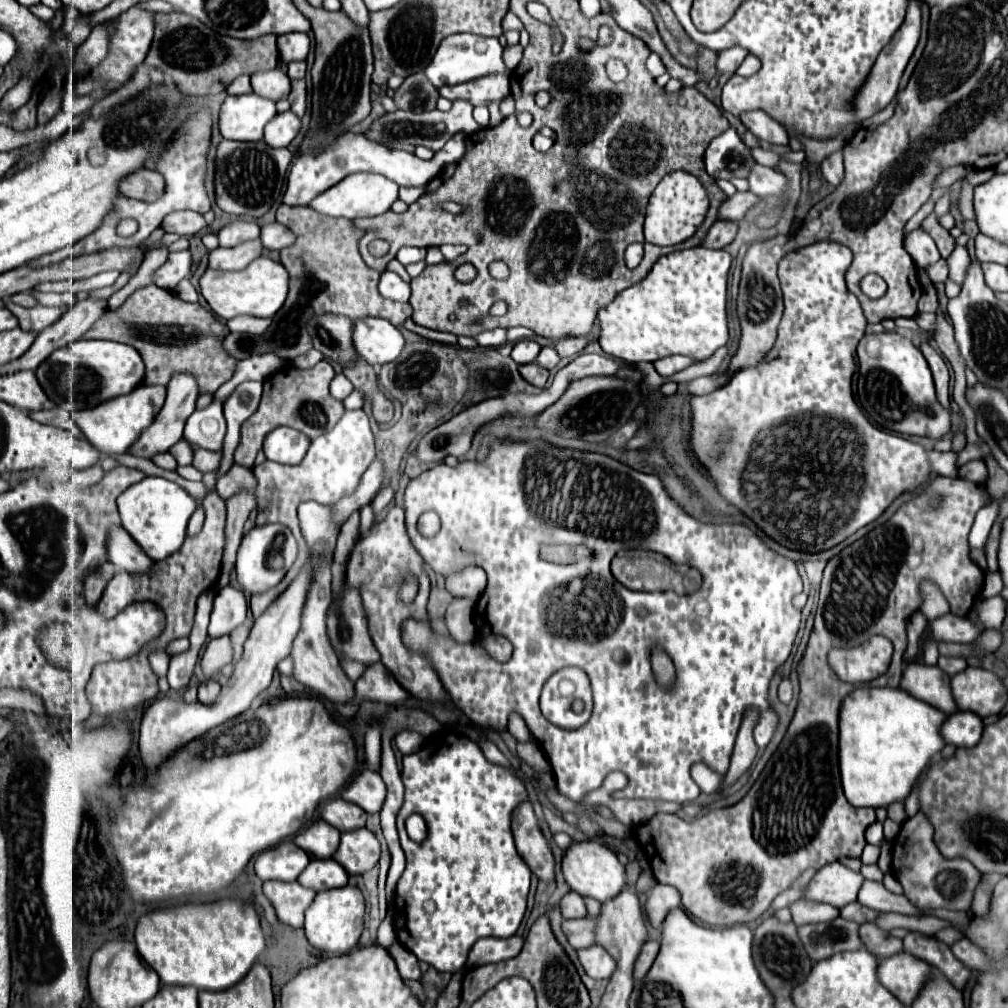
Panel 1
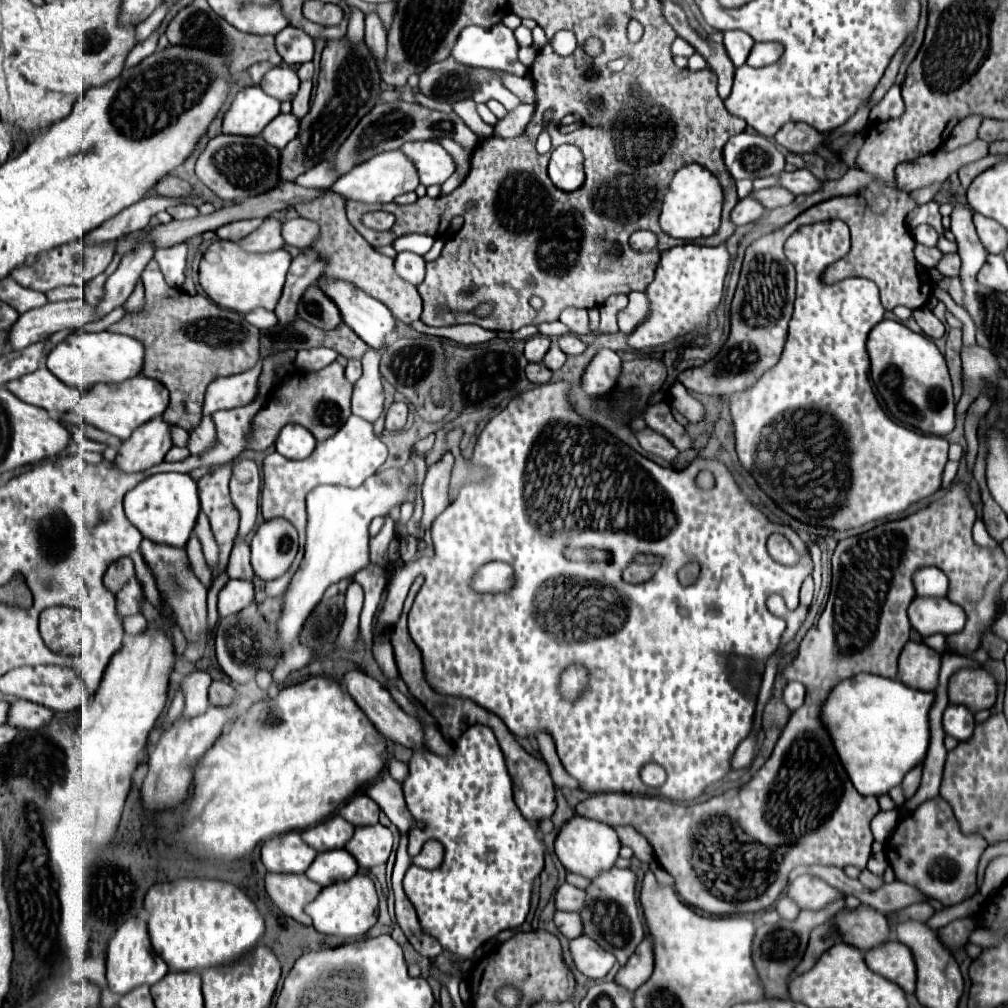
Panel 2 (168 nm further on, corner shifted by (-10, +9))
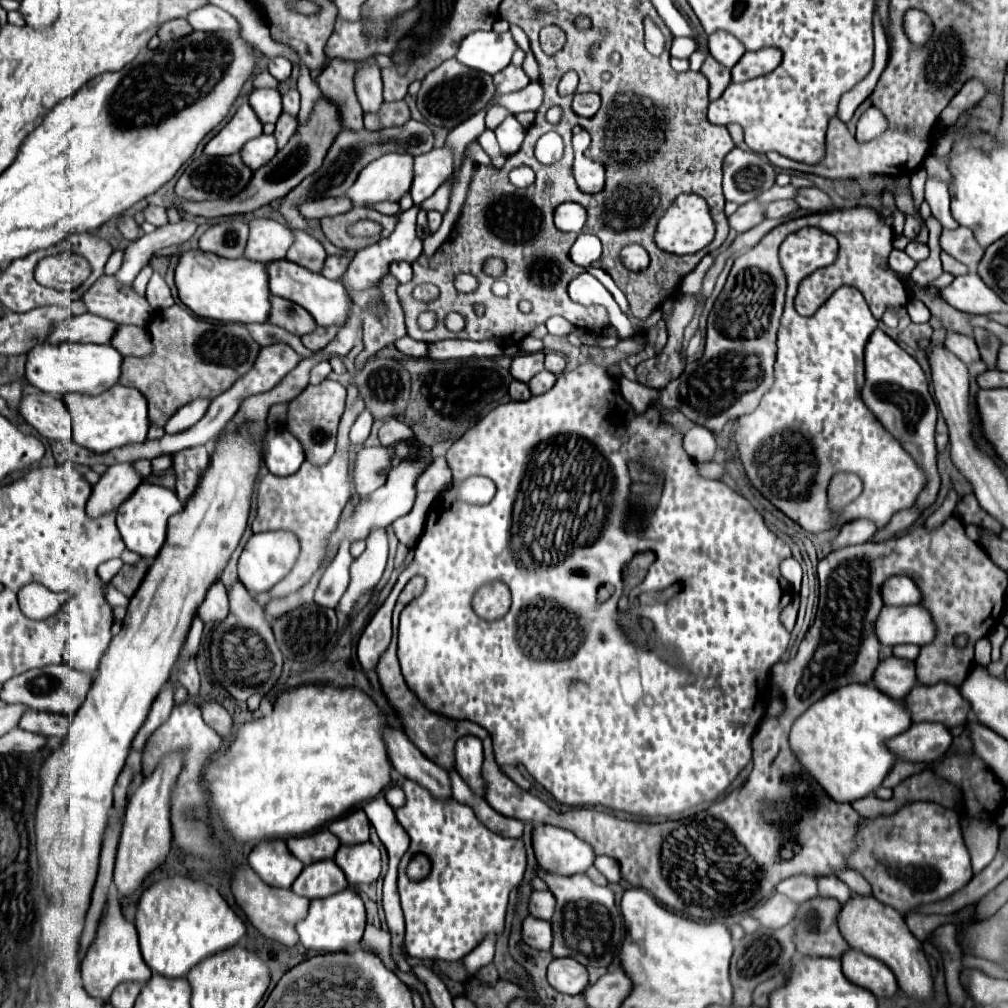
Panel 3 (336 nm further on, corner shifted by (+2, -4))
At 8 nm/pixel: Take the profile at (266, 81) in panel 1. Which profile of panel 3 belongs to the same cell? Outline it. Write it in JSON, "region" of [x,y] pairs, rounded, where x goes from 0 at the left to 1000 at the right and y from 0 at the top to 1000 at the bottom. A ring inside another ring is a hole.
{"region":[[[253,88],[247,96],[247,104],[259,122],[275,122],[279,114],[279,94],[273,88]]]}

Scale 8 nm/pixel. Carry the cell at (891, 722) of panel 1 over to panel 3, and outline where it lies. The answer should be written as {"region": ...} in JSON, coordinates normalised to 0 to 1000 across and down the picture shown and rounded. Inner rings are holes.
{"region":[[[842,678],[830,686],[824,686],[822,689],[818,689],[818,693],[807,697],[807,701],[799,705],[799,709],[791,711],[791,715],[785,721],[783,739],[787,741],[785,745],[791,747],[793,759],[820,785],[824,793],[832,797],[846,797],[848,793],[864,789],[870,781],[874,781],[874,775],[888,757],[886,747],[878,741],[878,733],[896,727],[902,719],[904,711],[894,697],[882,693],[864,678]]]}

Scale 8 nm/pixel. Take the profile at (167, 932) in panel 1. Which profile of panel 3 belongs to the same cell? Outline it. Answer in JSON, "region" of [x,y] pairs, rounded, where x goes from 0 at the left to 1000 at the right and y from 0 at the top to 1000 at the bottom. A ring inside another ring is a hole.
{"region":[[[178,868],[160,872],[142,884],[134,920],[148,961],[170,971],[184,969],[197,953],[231,939],[243,928],[243,916],[211,878]]]}

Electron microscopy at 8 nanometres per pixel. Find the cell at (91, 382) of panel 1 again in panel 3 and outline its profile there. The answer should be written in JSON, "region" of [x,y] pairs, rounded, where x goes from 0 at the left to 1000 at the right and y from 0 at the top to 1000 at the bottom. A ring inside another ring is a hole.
{"region":[[[63,338],[59,342],[41,340],[27,350],[25,376],[39,388],[45,388],[51,392],[64,392],[72,388],[98,392],[116,380],[120,372],[120,358],[122,354],[110,342],[90,342],[90,340],[80,342],[80,340],[68,340],[68,338]]]}

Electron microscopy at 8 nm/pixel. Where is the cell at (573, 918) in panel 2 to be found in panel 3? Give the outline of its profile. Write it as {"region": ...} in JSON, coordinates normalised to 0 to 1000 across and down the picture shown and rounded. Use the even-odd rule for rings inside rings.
{"region":[[[523,908],[517,918],[517,930],[525,939],[529,939],[533,943],[545,943],[547,936],[549,936],[547,916]]]}

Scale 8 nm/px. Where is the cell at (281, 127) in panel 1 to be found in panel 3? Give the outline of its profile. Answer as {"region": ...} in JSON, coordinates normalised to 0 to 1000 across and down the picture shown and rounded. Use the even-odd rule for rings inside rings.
{"region":[[[257,134],[255,138],[249,138],[247,142],[241,144],[239,148],[239,158],[243,160],[243,164],[253,170],[257,166],[261,166],[263,162],[267,162],[275,152],[275,140],[271,134]]]}

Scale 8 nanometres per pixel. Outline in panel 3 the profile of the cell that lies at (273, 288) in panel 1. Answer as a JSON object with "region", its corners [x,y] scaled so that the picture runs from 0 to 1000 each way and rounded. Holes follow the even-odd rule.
{"region":[[[188,247],[178,253],[174,265],[174,285],[182,303],[186,303],[195,314],[229,318],[229,320],[263,320],[267,314],[267,281],[261,261],[247,259],[243,255],[223,257],[213,251],[201,251]]]}

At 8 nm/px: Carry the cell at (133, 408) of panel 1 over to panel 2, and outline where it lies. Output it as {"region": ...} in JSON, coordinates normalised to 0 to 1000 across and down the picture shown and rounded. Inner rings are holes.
{"region":[[[140,371],[138,375],[122,379],[122,383],[92,383],[92,387],[80,393],[78,411],[84,415],[84,419],[92,421],[94,425],[108,429],[120,437],[126,437],[136,423],[144,421],[154,413],[160,413],[166,407],[166,403],[168,403],[168,387],[158,377]]]}

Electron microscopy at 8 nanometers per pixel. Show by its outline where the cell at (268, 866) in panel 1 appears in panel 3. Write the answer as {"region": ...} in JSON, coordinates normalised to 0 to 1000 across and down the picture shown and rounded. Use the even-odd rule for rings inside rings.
{"region":[[[261,832],[253,836],[245,854],[251,864],[269,880],[287,882],[301,864],[301,856],[285,842],[283,832]]]}

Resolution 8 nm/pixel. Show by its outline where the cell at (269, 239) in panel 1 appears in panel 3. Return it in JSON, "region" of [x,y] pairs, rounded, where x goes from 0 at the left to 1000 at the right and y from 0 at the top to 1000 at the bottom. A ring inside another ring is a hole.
{"region":[[[293,229],[293,241],[285,249],[285,257],[299,263],[299,265],[303,265],[303,267],[307,267],[307,269],[318,271],[320,261],[324,257],[324,251],[322,251],[320,243],[314,237],[311,237],[305,231]]]}

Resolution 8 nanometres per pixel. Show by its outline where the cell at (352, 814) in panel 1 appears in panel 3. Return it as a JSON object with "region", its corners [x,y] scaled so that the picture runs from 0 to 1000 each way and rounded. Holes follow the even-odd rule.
{"region":[[[358,803],[350,805],[338,813],[332,813],[326,818],[326,824],[330,824],[340,838],[354,838],[354,836],[366,834],[366,822],[368,822],[366,813]]]}

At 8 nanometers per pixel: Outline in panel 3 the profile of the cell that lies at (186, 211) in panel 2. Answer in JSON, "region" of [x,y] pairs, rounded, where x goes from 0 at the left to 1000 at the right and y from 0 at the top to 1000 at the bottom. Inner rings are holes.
{"region":[[[146,203],[142,209],[144,213],[144,219],[146,221],[152,221],[154,225],[160,225],[166,221],[166,211],[164,211],[164,205],[156,205],[156,203]]]}

